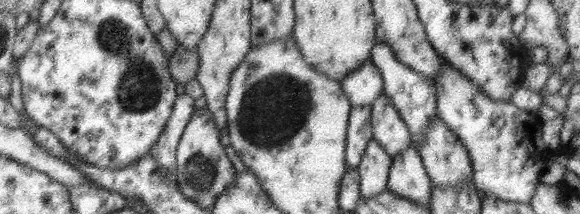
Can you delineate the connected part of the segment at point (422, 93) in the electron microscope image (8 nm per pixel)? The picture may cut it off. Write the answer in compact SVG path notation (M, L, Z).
M376 41L372 46L370 58L374 65L380 68L383 79L384 93L391 98L392 104L402 116L402 120L406 123L407 130L411 134L411 144L418 150L420 146L418 139L424 129L435 119L437 115L437 92L436 86L432 79L424 78L420 72L412 70L407 65L402 64L396 56L392 48L388 46L388 42Z

